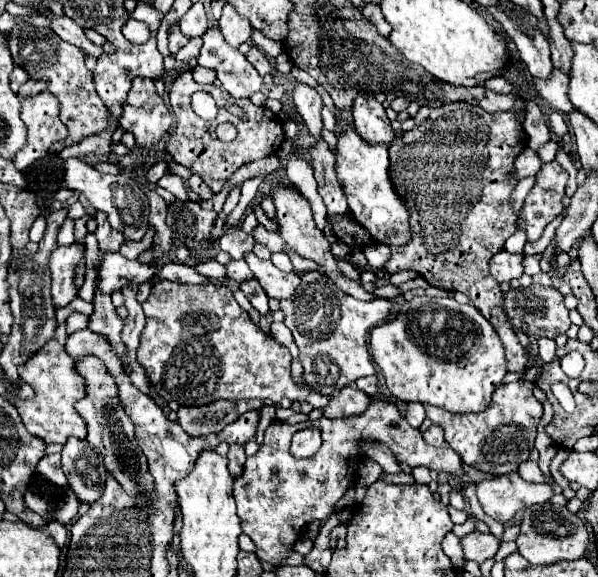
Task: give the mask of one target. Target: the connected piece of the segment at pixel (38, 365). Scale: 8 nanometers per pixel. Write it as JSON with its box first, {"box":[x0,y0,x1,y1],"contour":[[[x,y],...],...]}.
{"box":[17,324,87,444],"contour":[[[65,324],[57,326],[57,334],[27,362],[19,368],[19,378],[35,390],[35,400],[17,402],[19,416],[23,418],[25,428],[39,436],[45,444],[65,444],[69,436],[85,440],[87,424],[75,410],[75,402],[85,398],[85,380],[75,370],[73,358],[65,352]]]}

